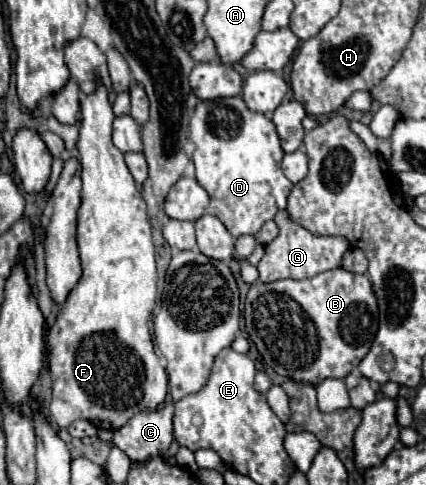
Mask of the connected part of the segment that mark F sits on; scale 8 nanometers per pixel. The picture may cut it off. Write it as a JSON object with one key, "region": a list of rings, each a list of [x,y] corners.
{"region":[[[98,82],[96,90],[88,96],[84,96],[84,100],[80,102],[80,114],[82,114],[82,122],[80,122],[80,136],[78,136],[78,152],[80,158],[78,162],[82,164],[82,204],[78,208],[78,250],[80,250],[80,260],[82,260],[82,278],[80,282],[74,286],[74,290],[70,292],[66,304],[62,306],[60,314],[56,316],[56,324],[52,326],[50,334],[48,334],[48,350],[50,350],[50,376],[52,376],[52,404],[50,404],[50,414],[56,420],[56,424],[60,428],[68,428],[72,422],[76,420],[90,420],[96,428],[106,428],[106,430],[116,430],[120,426],[124,426],[136,412],[140,412],[142,408],[158,408],[168,392],[168,376],[156,356],[154,350],[154,342],[150,336],[150,328],[148,328],[148,320],[150,314],[156,306],[159,292],[157,287],[158,274],[156,274],[156,260],[154,260],[154,244],[152,244],[152,228],[150,222],[146,218],[146,202],[142,200],[140,190],[136,188],[132,174],[128,172],[128,166],[124,162],[124,154],[112,144],[112,122],[114,122],[114,112],[112,112],[112,104],[108,100],[108,88]]]}

